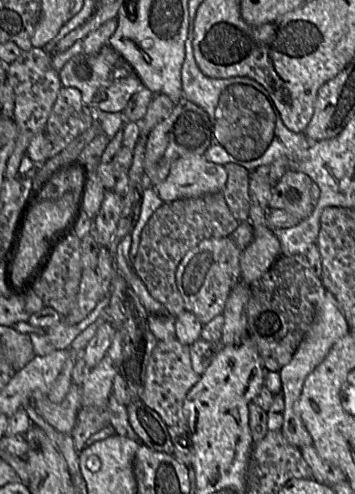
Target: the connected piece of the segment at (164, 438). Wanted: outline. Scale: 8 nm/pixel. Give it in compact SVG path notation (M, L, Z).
M139 399L128 404L127 413L128 421L140 443L157 452L174 454L175 446L169 427L156 411Z

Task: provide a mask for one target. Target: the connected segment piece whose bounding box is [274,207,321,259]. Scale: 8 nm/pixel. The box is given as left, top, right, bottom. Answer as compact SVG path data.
M316 208L306 219L291 228L274 229L282 254L302 255L306 258L307 250L316 245L320 229L321 210Z

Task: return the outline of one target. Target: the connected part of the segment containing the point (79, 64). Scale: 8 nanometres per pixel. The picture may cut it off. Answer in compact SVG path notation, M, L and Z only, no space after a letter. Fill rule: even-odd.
M109 45L97 54L82 53L73 57L64 65L59 76L62 86L77 88L82 94L83 102L90 108L110 113L123 112L130 98L144 86L129 62Z

